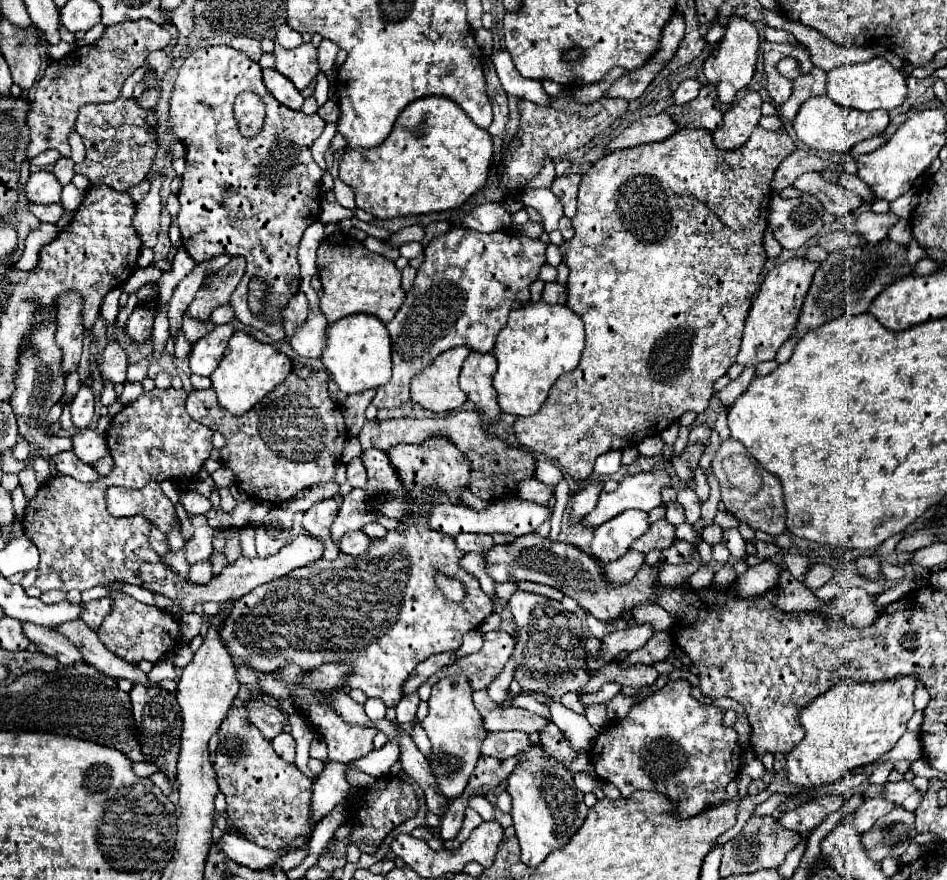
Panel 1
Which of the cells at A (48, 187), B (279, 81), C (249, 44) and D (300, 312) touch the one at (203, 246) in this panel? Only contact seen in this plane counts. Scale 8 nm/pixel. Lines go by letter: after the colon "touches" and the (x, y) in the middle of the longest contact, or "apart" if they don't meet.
A: apart
B: touches (273, 95)
C: touches (244, 53)
D: touches (283, 314)

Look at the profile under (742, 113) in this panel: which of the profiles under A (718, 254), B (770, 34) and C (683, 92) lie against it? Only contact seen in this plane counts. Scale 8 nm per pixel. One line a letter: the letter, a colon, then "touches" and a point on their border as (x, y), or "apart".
A: touches (730, 149)
B: apart
C: apart

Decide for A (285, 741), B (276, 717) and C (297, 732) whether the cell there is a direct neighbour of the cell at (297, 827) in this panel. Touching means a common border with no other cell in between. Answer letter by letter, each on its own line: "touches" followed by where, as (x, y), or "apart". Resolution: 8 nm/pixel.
A: touches (279, 755)
B: touches (255, 725)
C: touches (299, 768)

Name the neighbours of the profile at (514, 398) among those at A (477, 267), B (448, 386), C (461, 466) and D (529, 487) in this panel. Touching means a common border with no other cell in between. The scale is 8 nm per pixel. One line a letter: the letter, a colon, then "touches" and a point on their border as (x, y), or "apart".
A: touches (507, 319)
B: apart
C: apart
D: apart

